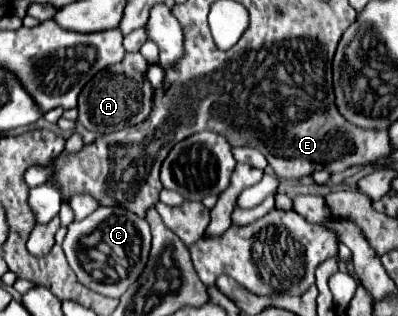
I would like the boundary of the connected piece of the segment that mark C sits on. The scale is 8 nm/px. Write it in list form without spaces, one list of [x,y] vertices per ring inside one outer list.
[[[100,206],[84,220],[72,222],[68,226],[68,234],[62,242],[62,248],[80,284],[98,294],[120,298],[126,288],[136,282],[136,278],[146,266],[150,252],[150,226],[144,218],[132,214],[126,208]]]

